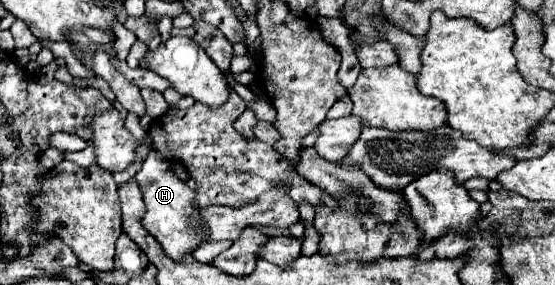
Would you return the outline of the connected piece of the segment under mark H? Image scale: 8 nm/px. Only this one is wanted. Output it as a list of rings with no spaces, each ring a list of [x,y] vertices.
[[[150,149],[148,157],[142,161],[142,167],[134,175],[134,179],[142,191],[142,201],[146,207],[140,221],[158,239],[158,243],[172,259],[182,259],[182,255],[190,253],[196,245],[202,243],[202,239],[194,239],[194,231],[186,227],[186,215],[194,215],[192,189],[170,171],[168,159],[164,159],[156,149]]]

